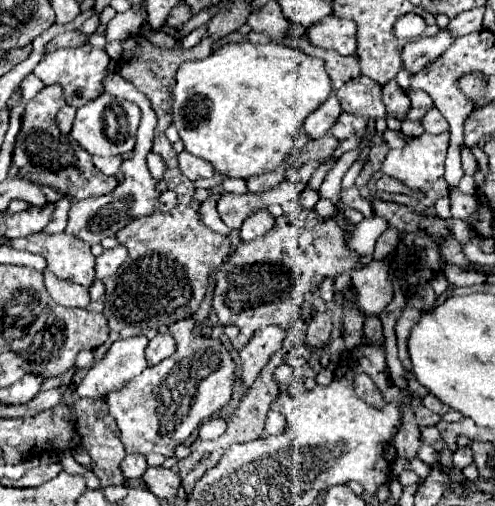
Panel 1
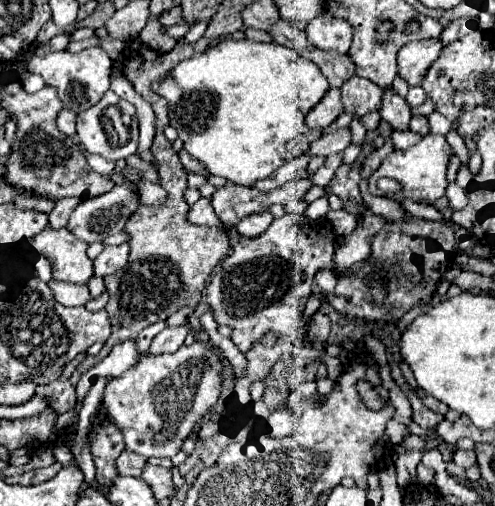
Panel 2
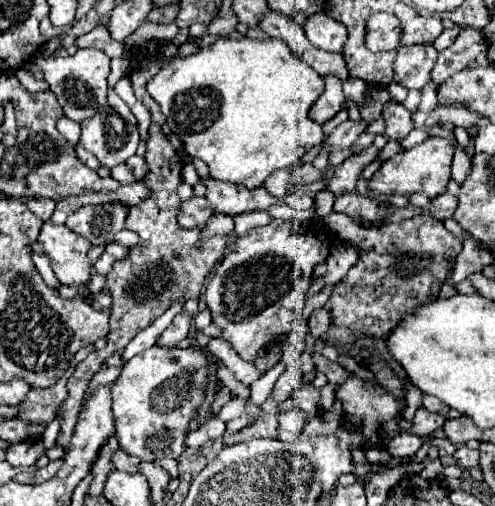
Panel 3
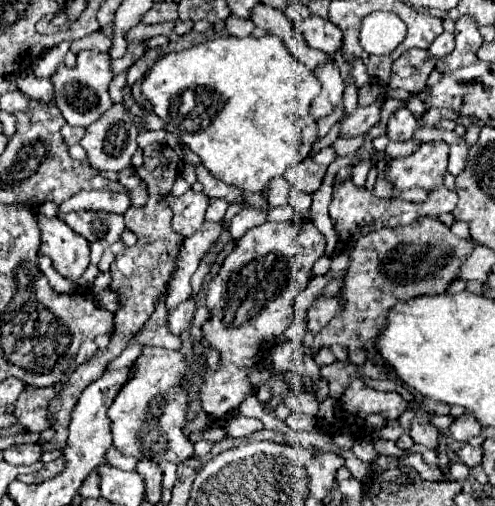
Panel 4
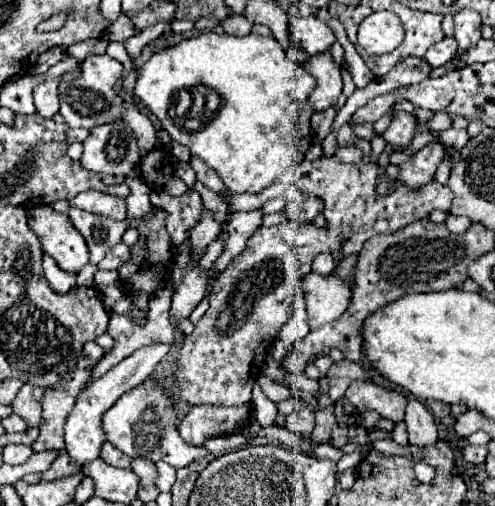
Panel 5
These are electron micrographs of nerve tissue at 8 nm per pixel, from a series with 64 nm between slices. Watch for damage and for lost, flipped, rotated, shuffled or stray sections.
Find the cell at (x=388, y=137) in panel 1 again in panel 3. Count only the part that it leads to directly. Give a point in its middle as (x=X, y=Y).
(x=416, y=137)

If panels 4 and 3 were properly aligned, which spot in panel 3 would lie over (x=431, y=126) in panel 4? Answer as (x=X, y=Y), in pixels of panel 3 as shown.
(x=431, y=126)

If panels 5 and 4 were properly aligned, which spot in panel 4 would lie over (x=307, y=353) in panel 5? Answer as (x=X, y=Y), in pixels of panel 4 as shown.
(x=307, y=353)

